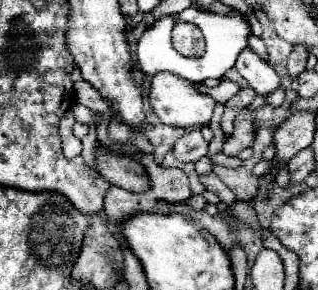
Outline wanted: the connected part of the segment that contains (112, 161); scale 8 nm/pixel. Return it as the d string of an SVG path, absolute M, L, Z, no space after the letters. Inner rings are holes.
M95 141L95 161L97 161L97 173L109 181L111 185L117 185L127 191L147 191L147 171L141 163L119 157L115 153L107 153L99 141Z

